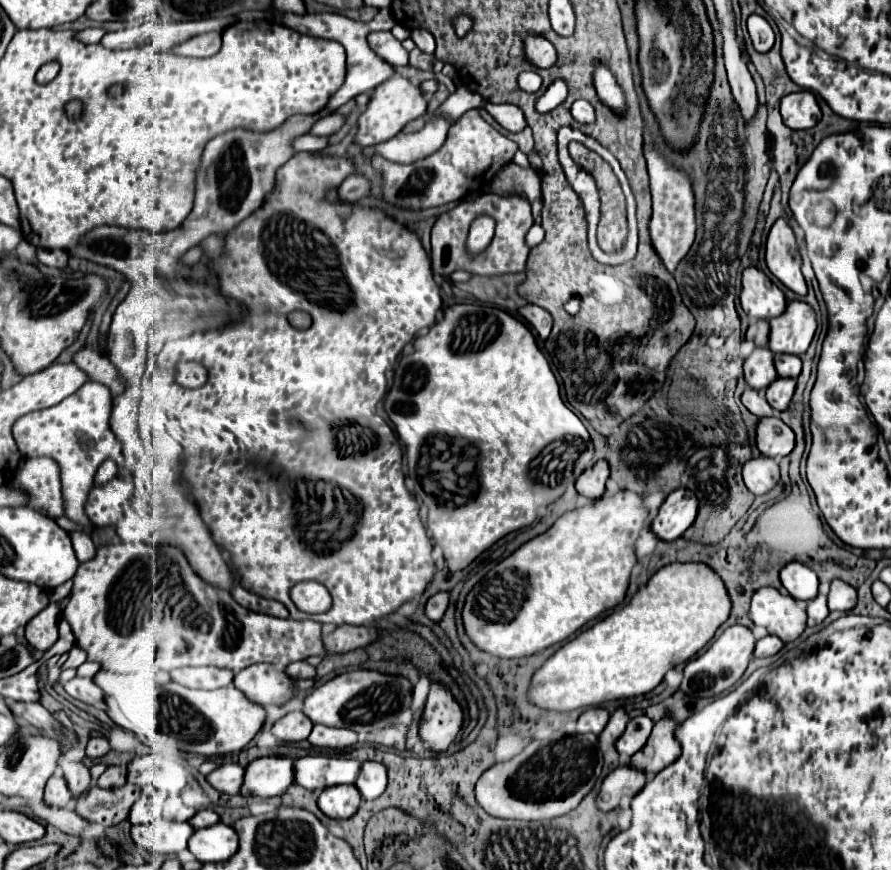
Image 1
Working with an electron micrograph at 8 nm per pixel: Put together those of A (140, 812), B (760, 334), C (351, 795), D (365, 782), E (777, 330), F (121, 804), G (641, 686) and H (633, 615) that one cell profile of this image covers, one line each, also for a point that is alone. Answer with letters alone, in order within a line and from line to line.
A
B
C
D
E
F
G H

